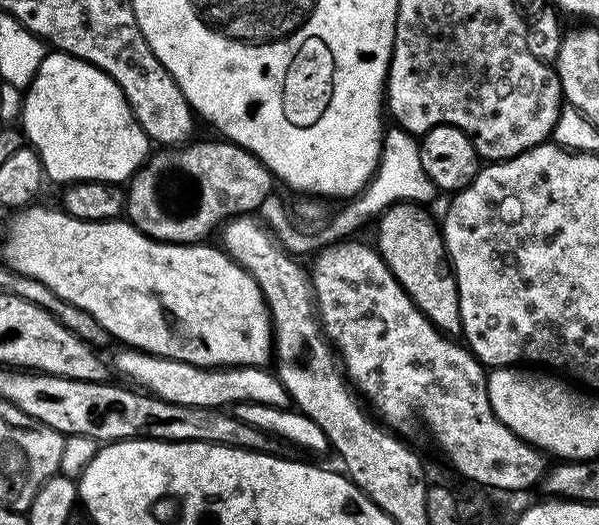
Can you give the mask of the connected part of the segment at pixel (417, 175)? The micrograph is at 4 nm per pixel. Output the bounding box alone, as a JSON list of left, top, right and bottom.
[257,124,437,256]

